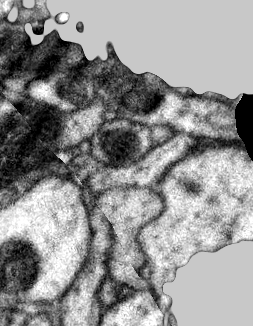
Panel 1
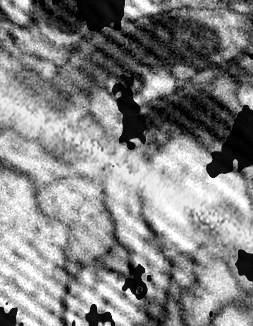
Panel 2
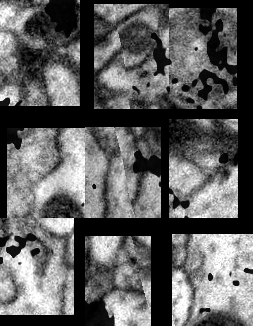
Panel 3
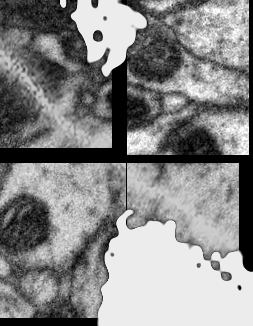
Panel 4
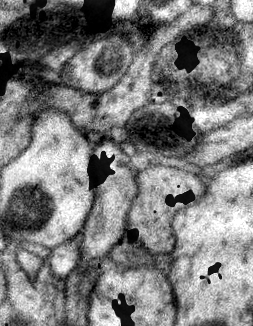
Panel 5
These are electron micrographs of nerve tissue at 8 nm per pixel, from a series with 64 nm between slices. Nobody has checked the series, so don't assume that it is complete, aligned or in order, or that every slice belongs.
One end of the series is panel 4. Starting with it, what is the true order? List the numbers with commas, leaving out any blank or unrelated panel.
4, 1, 2, 5, 3

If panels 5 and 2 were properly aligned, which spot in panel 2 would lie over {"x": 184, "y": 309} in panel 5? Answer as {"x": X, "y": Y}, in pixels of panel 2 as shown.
{"x": 55, "y": 319}

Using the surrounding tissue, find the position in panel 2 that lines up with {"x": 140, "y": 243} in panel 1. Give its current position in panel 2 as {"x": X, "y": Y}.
{"x": 68, "y": 237}

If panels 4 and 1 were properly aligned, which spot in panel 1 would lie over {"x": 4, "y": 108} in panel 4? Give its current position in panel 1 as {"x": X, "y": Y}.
{"x": 0, "y": 163}

